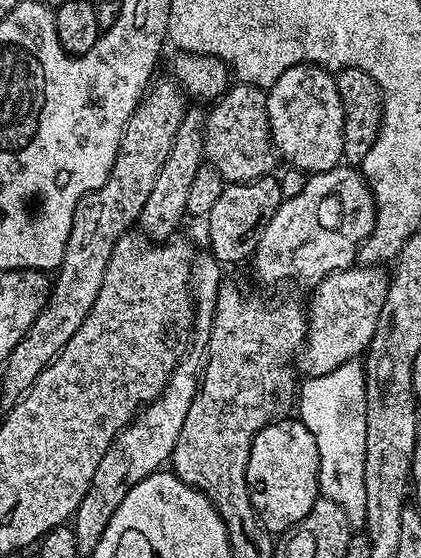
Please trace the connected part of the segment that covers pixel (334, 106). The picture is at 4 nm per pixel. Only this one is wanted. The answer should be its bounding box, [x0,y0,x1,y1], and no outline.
[266,64,344,174]

